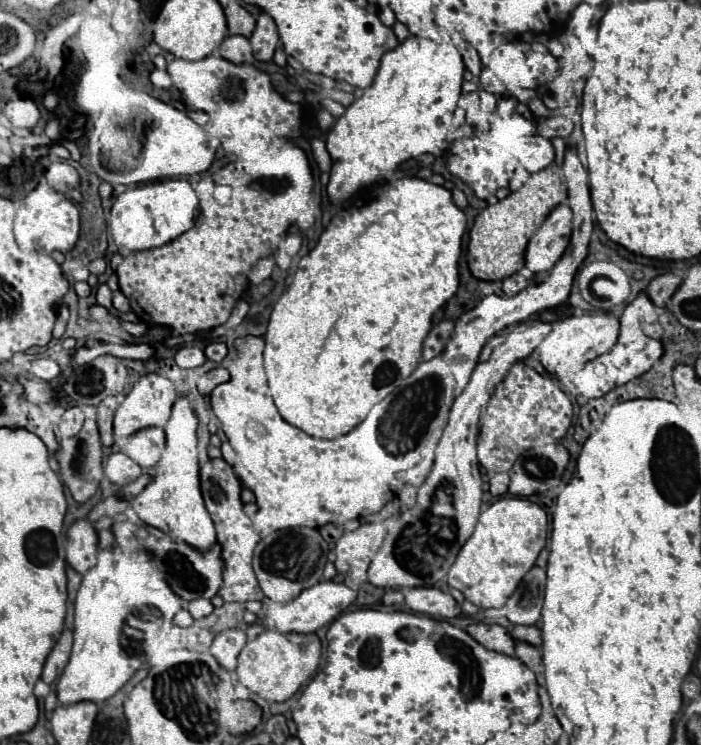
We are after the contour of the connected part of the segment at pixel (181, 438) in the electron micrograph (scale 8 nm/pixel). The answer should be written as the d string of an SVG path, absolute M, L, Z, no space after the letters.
M181 396L173 404L171 418L165 426L167 446L157 462L155 478L143 488L143 492L131 502L131 508L137 516L177 540L183 540L199 550L205 550L215 544L215 528L213 520L203 504L201 496L201 482L199 482L199 458L197 458L197 428L199 418L195 410L189 406L189 398Z

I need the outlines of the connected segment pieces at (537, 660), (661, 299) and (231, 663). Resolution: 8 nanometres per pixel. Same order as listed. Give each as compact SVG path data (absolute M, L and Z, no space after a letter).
M517 642L517 658L529 666L535 674L543 672L543 662L541 662L541 650L529 642Z
M663 274L663 276L653 278L645 292L655 306L665 308L669 304L671 296L675 294L675 290L679 288L679 284L681 284L681 278L677 274Z
M229 628L229 630L223 630L215 636L213 644L211 644L211 654L219 660L219 664L233 672L235 666L237 666L237 656L241 652L241 648L245 646L247 642L247 634L243 628Z

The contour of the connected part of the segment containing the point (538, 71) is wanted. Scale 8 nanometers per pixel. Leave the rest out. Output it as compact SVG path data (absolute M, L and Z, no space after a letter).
M541 42L501 44L487 64L503 84L521 88L539 88L557 74L557 60Z

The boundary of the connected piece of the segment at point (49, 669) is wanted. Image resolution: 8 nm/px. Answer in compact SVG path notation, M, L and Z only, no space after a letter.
M63 630L61 638L53 646L53 650L47 656L45 666L43 666L43 676L41 678L47 684L53 684L61 676L61 672L63 672L67 660L69 660L69 654L71 654L71 646L73 646L73 632L71 630Z

